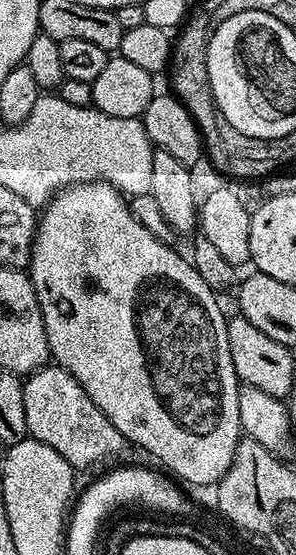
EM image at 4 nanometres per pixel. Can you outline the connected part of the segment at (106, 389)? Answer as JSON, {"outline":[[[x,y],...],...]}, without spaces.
{"outline":[[[89,181],[89,182],[86,182],[86,183],[75,183],[75,184],[74,184],[74,185],[70,185],[70,186],[69,186],[69,187],[62,187],[62,188],[60,188],[60,190],[59,190],[59,191],[57,191],[57,192],[56,192],[56,194],[55,194],[55,195],[53,195],[53,196],[52,196],[52,202],[51,202],[51,203],[49,203],[49,204],[47,204],[47,206],[45,206],[45,207],[44,207],[44,208],[43,208],[43,211],[42,211],[42,214],[41,214],[41,215],[40,215],[40,216],[39,216],[39,219],[38,219],[38,222],[37,222],[37,224],[36,224],[36,239],[35,239],[35,241],[33,241],[33,242],[32,242],[32,257],[31,257],[31,259],[29,259],[29,260],[28,260],[28,265],[27,265],[27,268],[26,268],[26,270],[27,270],[27,272],[28,272],[28,276],[29,276],[29,277],[30,277],[30,278],[31,278],[31,279],[32,279],[32,284],[33,284],[33,285],[34,285],[34,289],[35,289],[35,290],[36,290],[36,296],[37,296],[37,297],[38,297],[38,305],[39,305],[39,306],[40,306],[40,308],[41,308],[41,309],[42,309],[42,321],[43,321],[43,322],[44,322],[44,324],[45,324],[45,325],[46,325],[46,341],[47,341],[47,342],[48,342],[48,354],[49,354],[49,356],[51,356],[51,358],[52,358],[52,359],[53,359],[53,360],[54,360],[54,363],[55,363],[55,366],[57,366],[57,367],[60,367],[60,368],[62,368],[62,369],[63,369],[63,371],[68,371],[68,372],[69,372],[69,373],[70,373],[70,377],[74,377],[74,381],[78,381],[78,385],[82,385],[82,389],[86,389],[86,397],[90,397],[90,401],[94,401],[94,405],[98,405],[98,409],[102,409],[102,413],[106,413],[106,417],[107,417],[107,418],[108,418],[108,420],[109,420],[109,421],[110,421],[110,425],[114,425],[114,429],[118,429],[118,433],[122,433],[122,437],[123,437],[123,438],[124,438],[124,440],[126,440],[126,441],[127,441],[127,442],[128,442],[128,443],[129,443],[129,444],[131,444],[131,446],[132,446],[132,443],[133,443],[133,445],[134,445],[134,446],[136,446],[136,447],[141,447],[141,449],[142,449],[142,450],[144,450],[144,451],[145,451],[145,453],[146,453],[146,454],[148,454],[148,455],[153,455],[153,457],[154,457],[154,458],[156,458],[156,459],[157,459],[157,461],[158,461],[158,462],[160,462],[160,463],[161,463],[161,465],[160,465],[160,464],[159,464],[159,466],[160,466],[160,467],[161,467],[161,468],[164,468],[164,467],[169,467],[169,469],[168,469],[168,468],[164,468],[164,469],[167,469],[167,470],[168,470],[168,471],[169,471],[169,472],[171,472],[171,474],[172,474],[172,475],[173,475],[173,476],[175,476],[175,478],[176,478],[176,479],[177,479],[177,480],[180,480],[180,481],[183,481],[183,482],[184,482],[184,483],[185,483],[185,484],[188,484],[188,483],[193,483],[193,485],[194,485],[194,486],[196,486],[196,487],[208,487],[208,486],[209,486],[209,487],[208,487],[208,488],[211,488],[211,487],[212,487],[212,486],[213,486],[213,485],[215,485],[215,484],[217,484],[217,483],[219,483],[219,481],[220,481],[220,479],[221,479],[221,477],[223,477],[223,475],[225,475],[225,474],[226,474],[226,472],[227,472],[227,471],[228,471],[228,470],[229,470],[229,469],[230,469],[230,465],[231,465],[231,464],[232,464],[232,462],[233,462],[233,461],[234,461],[234,453],[235,453],[235,452],[236,452],[236,450],[237,450],[237,449],[238,449],[238,445],[239,445],[239,444],[240,444],[240,440],[241,440],[241,438],[242,438],[242,432],[241,432],[241,430],[240,430],[240,422],[239,422],[239,421],[238,421],[238,397],[239,397],[239,396],[240,396],[240,388],[241,388],[241,386],[242,386],[242,384],[241,384],[241,382],[240,382],[240,380],[239,380],[239,379],[237,379],[237,378],[236,378],[236,370],[235,370],[235,369],[234,369],[234,361],[230,361],[230,341],[226,341],[226,325],[227,325],[227,324],[228,324],[228,319],[227,319],[227,318],[226,318],[226,314],[225,314],[225,315],[224,315],[224,311],[223,311],[223,309],[222,309],[222,308],[220,308],[220,303],[219,303],[219,301],[218,301],[218,300],[216,300],[216,295],[215,295],[215,293],[214,293],[214,292],[212,292],[212,287],[211,287],[211,285],[210,285],[210,284],[208,284],[208,283],[207,283],[207,281],[206,281],[206,280],[204,280],[204,279],[203,279],[203,277],[202,277],[202,276],[200,276],[200,271],[199,271],[199,269],[198,269],[198,268],[196,268],[196,267],[192,267],[192,263],[191,263],[191,261],[190,261],[190,260],[188,260],[188,259],[183,259],[183,257],[182,257],[182,256],[180,256],[180,255],[179,255],[179,253],[178,253],[178,252],[176,252],[176,251],[175,251],[175,249],[174,249],[174,248],[175,248],[175,246],[172,246],[172,245],[169,245],[169,244],[166,244],[166,243],[163,243],[163,242],[162,242],[162,241],[158,241],[158,237],[154,237],[154,233],[150,233],[150,229],[146,229],[146,225],[142,225],[142,221],[138,221],[138,217],[134,217],[134,213],[133,213],[133,212],[132,212],[132,208],[131,208],[131,206],[130,206],[130,203],[129,203],[129,200],[128,200],[128,199],[127,199],[127,198],[125,198],[125,196],[124,196],[124,195],[123,195],[123,194],[122,194],[122,193],[121,193],[121,191],[120,191],[120,190],[119,190],[119,189],[118,189],[118,188],[116,188],[116,187],[115,187],[115,186],[114,186],[114,185],[110,185],[110,184],[109,184],[109,183],[102,183],[102,182],[99,182],[99,181]]]}

